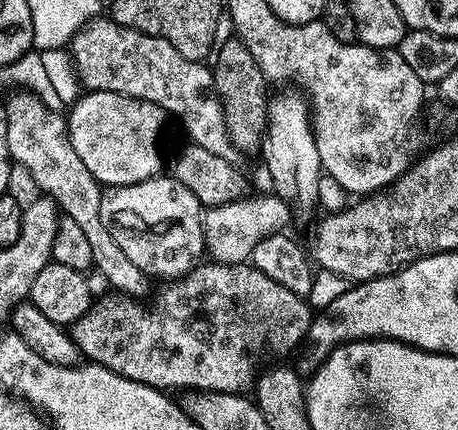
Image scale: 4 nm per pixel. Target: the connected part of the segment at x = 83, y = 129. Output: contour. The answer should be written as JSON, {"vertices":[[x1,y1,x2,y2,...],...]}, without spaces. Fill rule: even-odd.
{"vertices":[[88,90,71,103,69,110,66,125,70,144,101,187,138,184,161,173,160,129,166,115,160,106,118,92]]}

